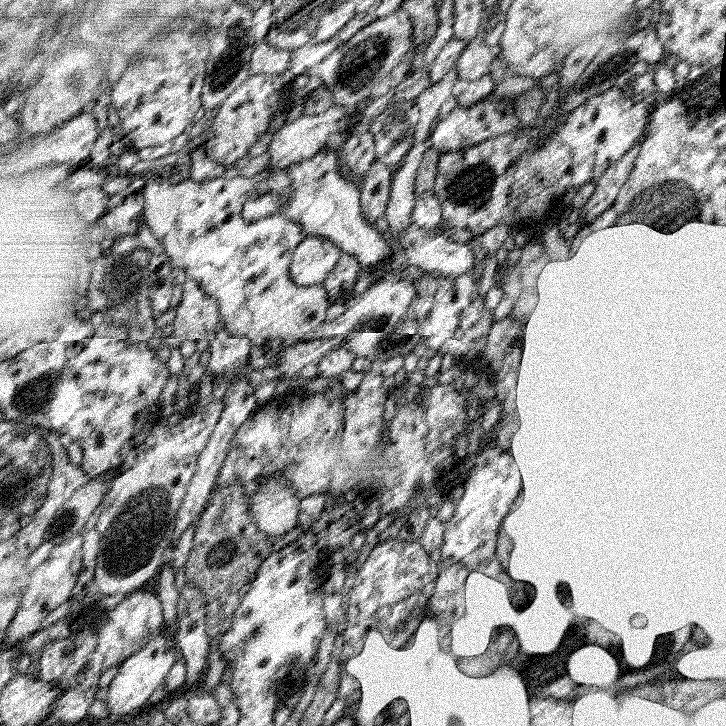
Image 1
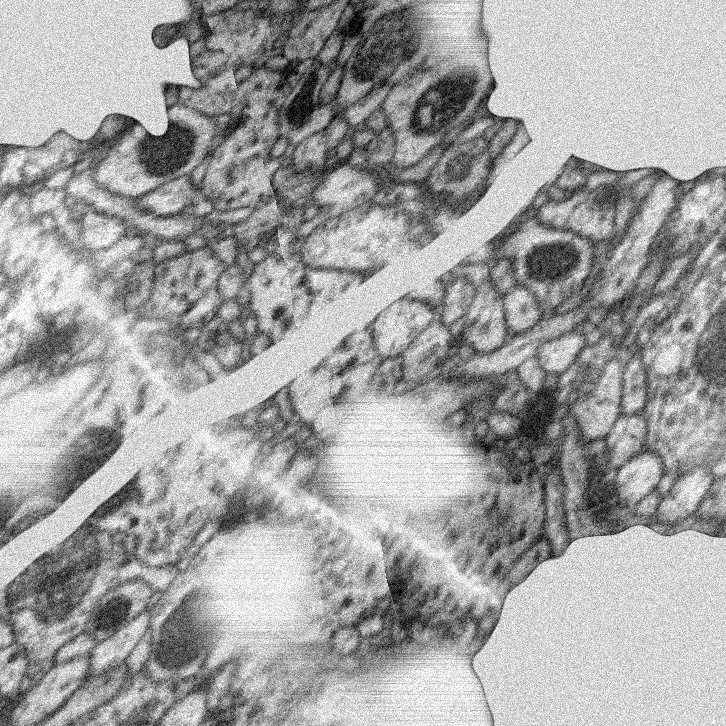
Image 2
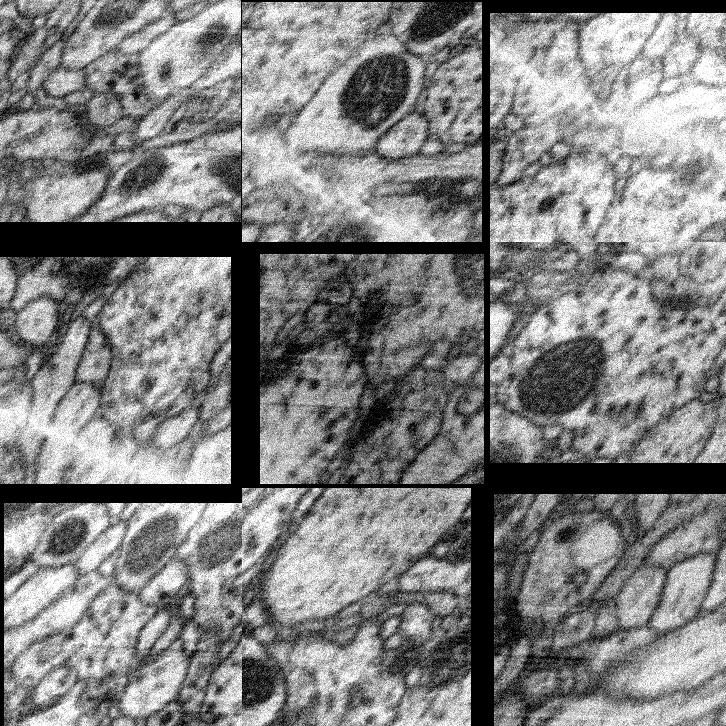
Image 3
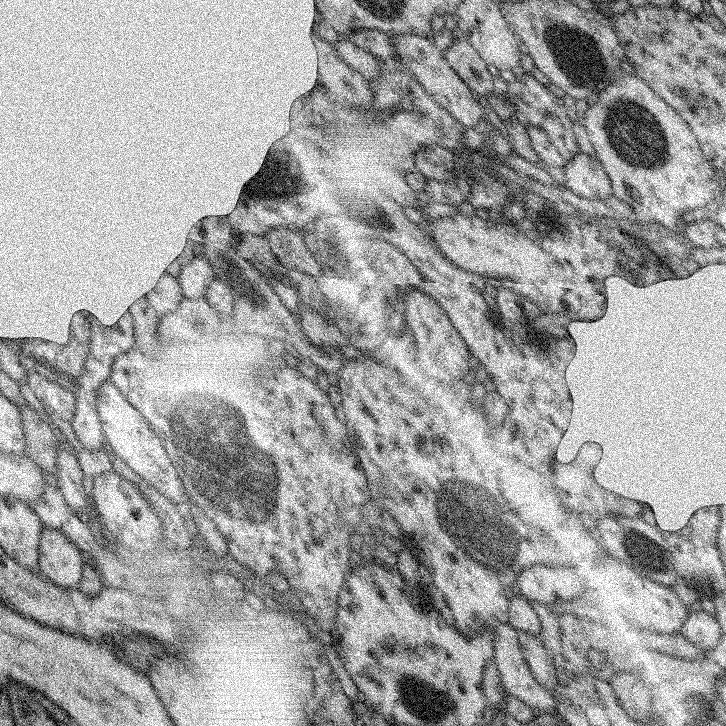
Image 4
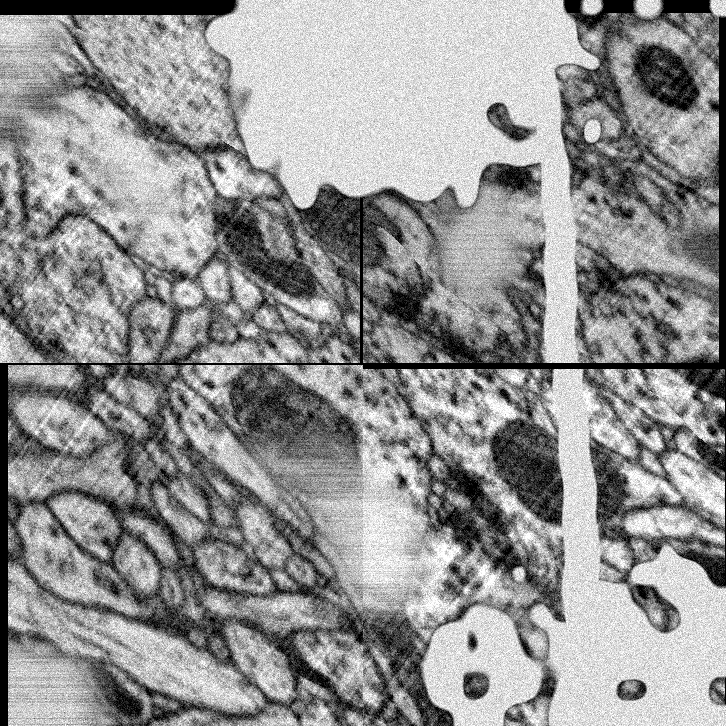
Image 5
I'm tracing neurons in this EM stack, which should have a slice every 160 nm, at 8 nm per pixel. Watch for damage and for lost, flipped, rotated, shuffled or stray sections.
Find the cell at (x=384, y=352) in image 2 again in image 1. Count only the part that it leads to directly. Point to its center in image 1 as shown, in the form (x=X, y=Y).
(x=316, y=258)

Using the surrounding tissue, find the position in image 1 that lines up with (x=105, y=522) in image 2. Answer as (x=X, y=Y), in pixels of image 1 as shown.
(x=46, y=434)

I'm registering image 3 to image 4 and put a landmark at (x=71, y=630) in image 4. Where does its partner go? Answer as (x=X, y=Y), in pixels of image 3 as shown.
(x=618, y=679)

